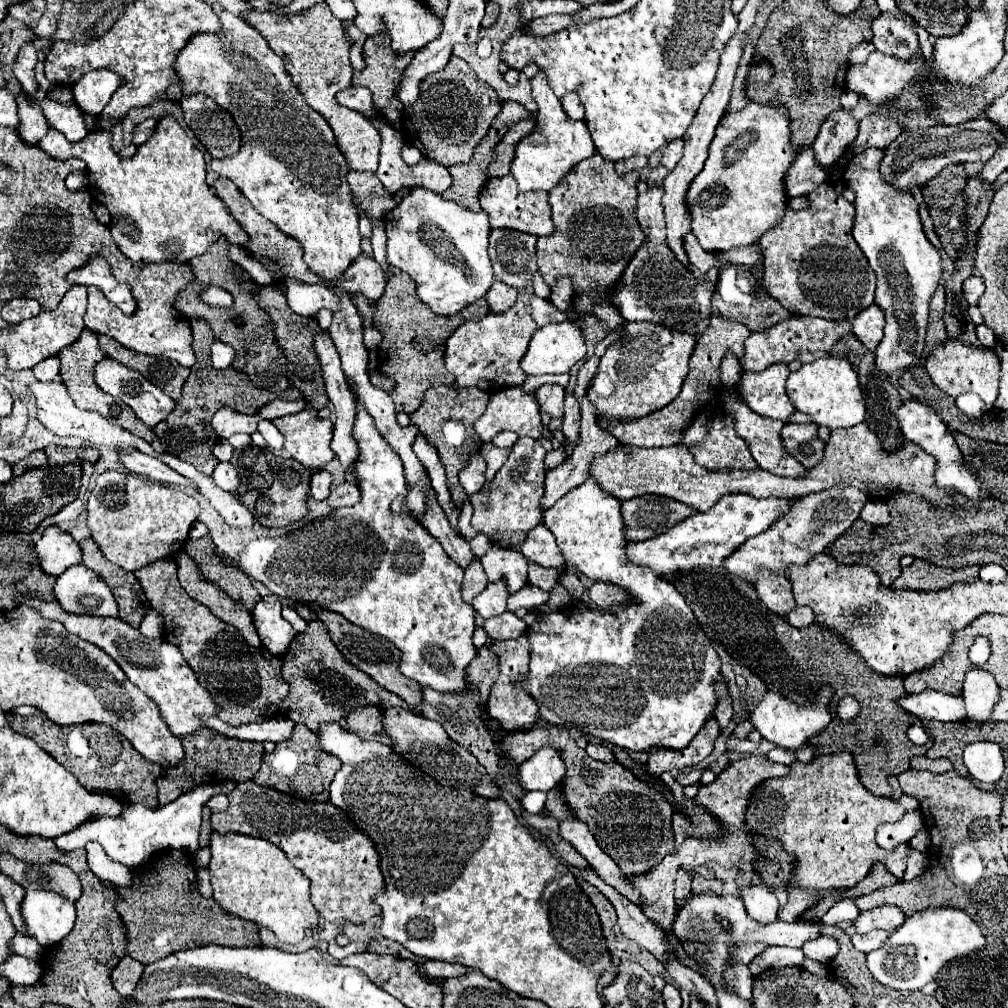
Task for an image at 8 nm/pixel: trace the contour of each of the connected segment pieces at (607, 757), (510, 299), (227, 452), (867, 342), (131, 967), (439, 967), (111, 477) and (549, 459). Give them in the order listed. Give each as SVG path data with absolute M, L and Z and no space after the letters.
M588 744L586 752L588 752L588 756L592 756L594 760L600 760L600 762L612 762L614 760L612 750L608 746L602 746L602 744Z
M494 280L492 288L486 294L488 308L494 314L506 312L510 306L514 306L516 298L518 298L518 290L512 288L512 286L508 286L508 284L504 284L504 282L500 282L500 280Z
M222 438L214 448L212 448L214 456L220 460L220 462L228 462L232 458L232 446Z
M872 304L870 308L862 310L858 316L854 316L850 320L852 324L852 332L856 334L856 338L870 350L874 352L876 346L882 340L882 328L884 328L884 312Z
M124 956L116 964L116 968L112 970L110 978L117 992L126 996L126 994L132 994L136 990L142 972L144 972L144 964L138 964L130 956Z
M424 960L422 968L430 978L438 978L438 980L462 976L468 972L468 968L464 968L462 964L448 964L448 962L440 962L440 960Z
M106 470L96 478L96 488L90 492L86 508L86 526L92 532L92 540L112 564L128 572L162 558L178 556L192 524L200 516L200 506L190 494L116 470Z
M564 448L550 450L550 452L544 456L544 472L550 472L552 468L560 466L566 458L568 458L568 454L566 454L566 450L564 450Z

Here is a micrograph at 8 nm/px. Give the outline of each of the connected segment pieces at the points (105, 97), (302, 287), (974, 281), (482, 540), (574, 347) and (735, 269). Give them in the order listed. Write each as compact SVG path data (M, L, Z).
M104 68L92 70L74 84L76 104L84 108L86 114L98 116L120 84L122 84L122 76L118 76L116 72Z
M290 278L278 286L286 294L287 302L300 316L315 317L320 308L336 310L338 296L324 284L300 284L298 280Z
M970 276L964 280L964 294L970 306L978 302L978 298L984 294L984 280L980 276Z
M476 536L474 540L470 540L470 546L472 546L472 552L482 558L486 554L486 550L490 548L490 540L486 536Z
M568 320L538 328L520 366L528 376L562 374L568 372L584 356L586 344L582 330Z
M758 260L754 266L738 266L738 264L724 264L718 274L718 282L714 286L712 294L712 312L718 316L742 322L750 328L750 332L762 332L770 328L772 324L778 324L786 318L790 318L788 310L782 308L762 286L762 260Z

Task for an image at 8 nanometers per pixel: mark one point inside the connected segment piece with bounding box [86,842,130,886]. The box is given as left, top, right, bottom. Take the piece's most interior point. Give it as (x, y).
(98, 862)

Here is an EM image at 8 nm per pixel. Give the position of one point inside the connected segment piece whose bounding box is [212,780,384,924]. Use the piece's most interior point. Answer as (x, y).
(320, 840)

